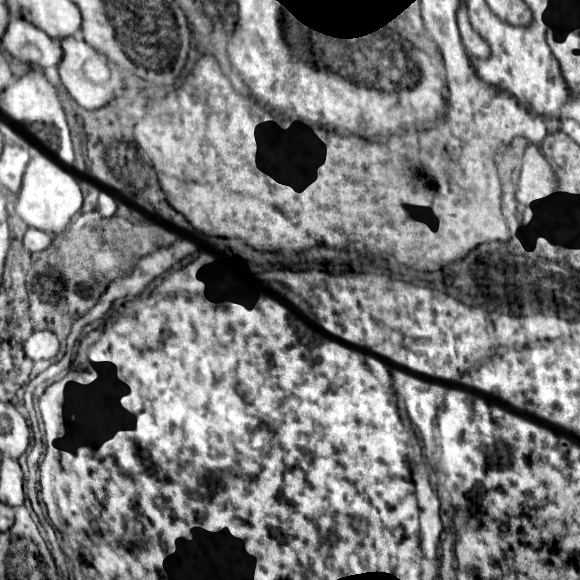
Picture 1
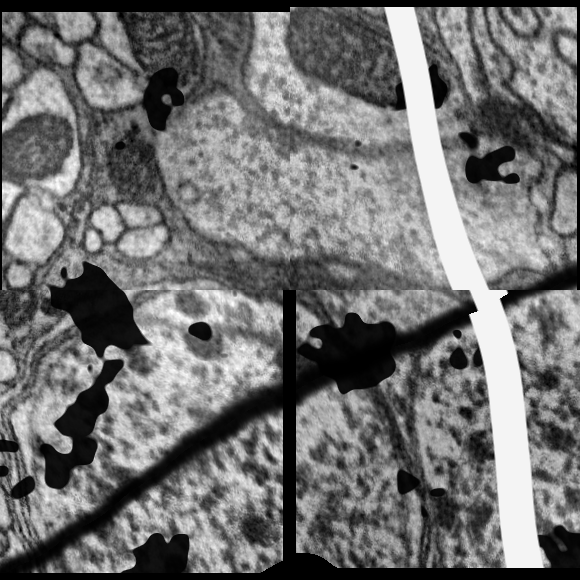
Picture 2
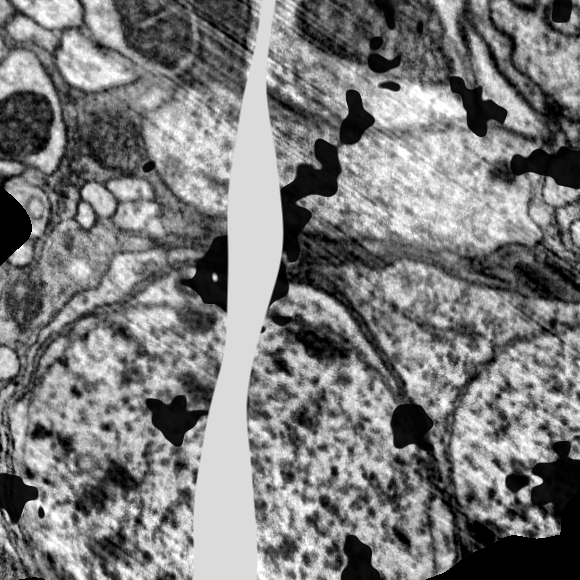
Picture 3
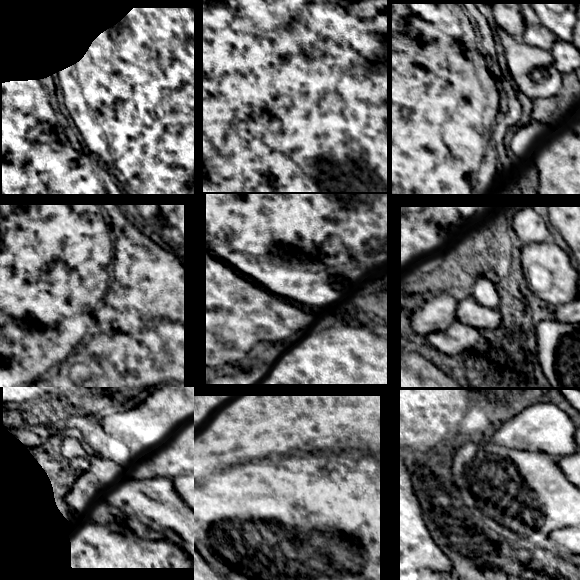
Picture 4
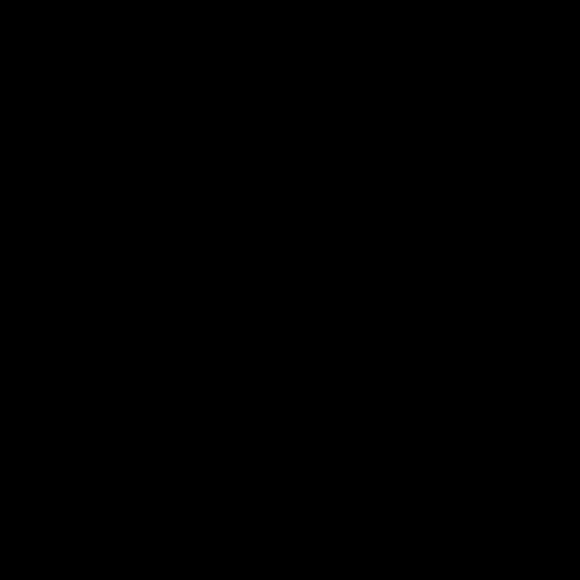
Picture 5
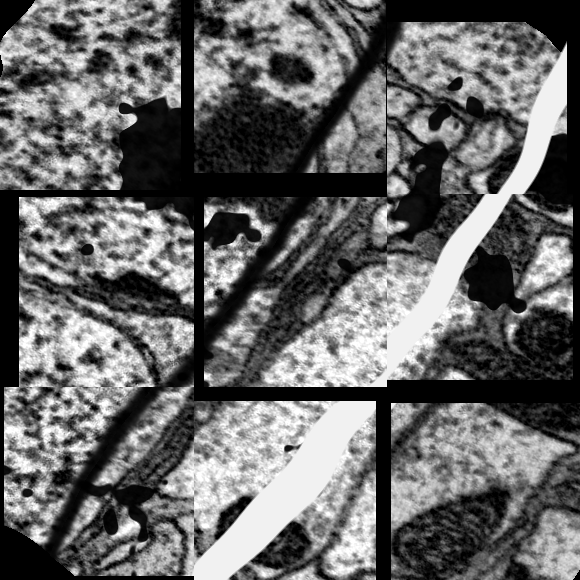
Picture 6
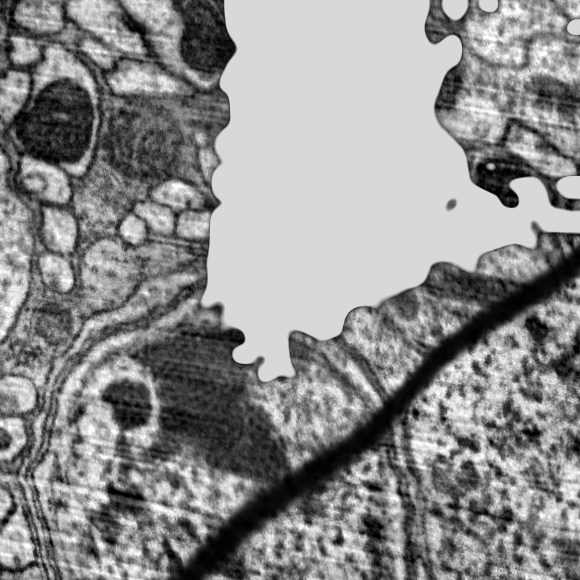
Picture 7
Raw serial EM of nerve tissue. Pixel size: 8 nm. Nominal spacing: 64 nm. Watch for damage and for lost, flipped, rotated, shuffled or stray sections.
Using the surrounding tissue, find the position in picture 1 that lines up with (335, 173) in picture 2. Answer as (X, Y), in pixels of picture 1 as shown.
(339, 164)

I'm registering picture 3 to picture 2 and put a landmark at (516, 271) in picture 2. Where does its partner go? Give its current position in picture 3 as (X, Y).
(506, 241)

